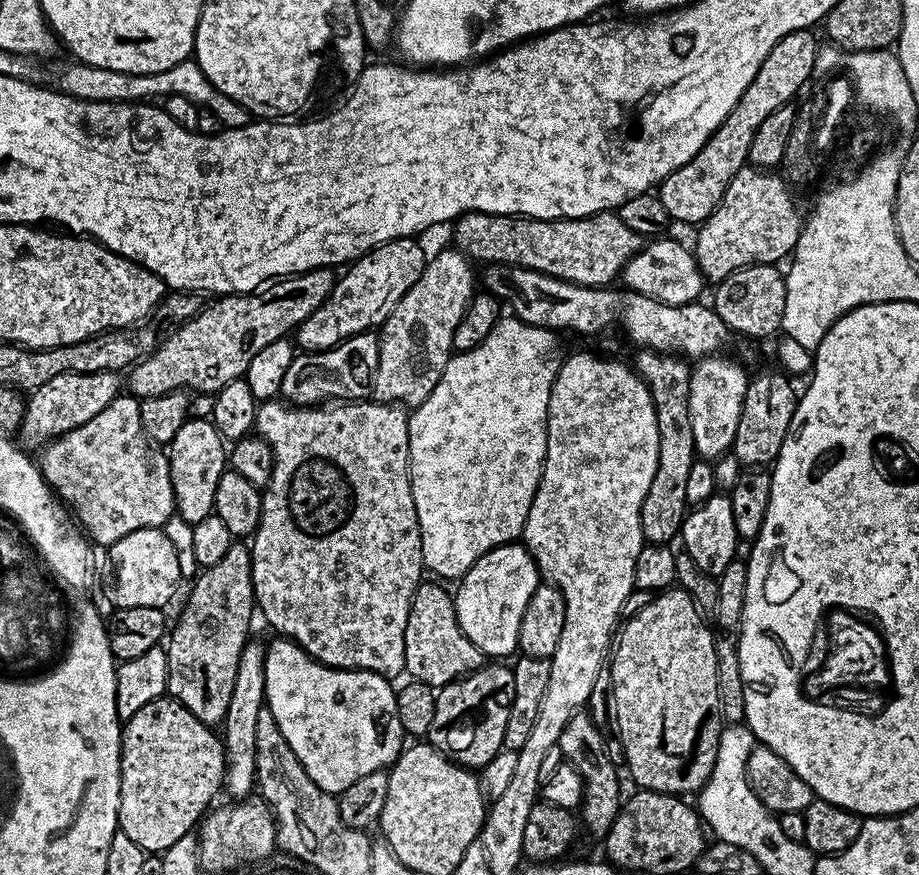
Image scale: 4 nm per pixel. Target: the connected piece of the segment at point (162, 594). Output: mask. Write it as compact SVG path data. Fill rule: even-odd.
M143 528L123 535L118 542L109 545L110 560L116 576L117 607L154 606L164 608L175 596L182 582L176 548L161 528Z

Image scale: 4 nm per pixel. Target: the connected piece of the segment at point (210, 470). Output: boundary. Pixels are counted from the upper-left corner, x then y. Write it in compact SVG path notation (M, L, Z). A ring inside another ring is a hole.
M211 419L184 421L182 430L174 434L172 443L167 445L170 457L168 469L172 479L172 498L175 515L186 523L194 525L202 518L213 515L214 490L218 490L218 478L226 471L226 441L218 434Z

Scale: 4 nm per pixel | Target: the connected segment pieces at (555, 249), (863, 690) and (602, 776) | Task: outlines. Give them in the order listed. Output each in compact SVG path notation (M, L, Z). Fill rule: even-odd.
M615 211L599 212L593 216L583 216L577 220L536 220L532 216L503 216L502 214L490 214L489 212L465 212L463 216L457 216L454 221L456 227L455 247L459 248L469 260L479 262L485 260L488 266L511 266L512 268L529 268L535 272L541 272L547 276L553 276L559 280L568 280L571 284L581 284L587 288L602 288L613 283L612 279L619 277L623 273L626 262L630 262L630 258L635 252L640 251L644 247L646 240L643 236L637 236L634 230L630 230L630 226L626 226L626 222L622 222L622 218Z
M824 604L820 616L816 616L812 640L808 640L808 648L804 648L800 672L796 672L796 692L800 692L804 704L832 708L832 712L844 712L844 716L860 716L860 720L880 720L880 716L888 716L888 708L900 700L900 684L896 684L896 660L892 660L892 640L888 640L888 632L884 632L884 620L880 620L872 608L860 608L860 604L855 604L850 614L833 604Z
M581 710L566 722L566 730L562 730L559 747L563 759L573 764L584 779L584 803L582 805L582 824L585 829L599 834L607 834L614 818L620 812L622 795L620 796L620 780L616 777L617 765L611 764L601 753L606 748L605 733L592 721L587 711Z

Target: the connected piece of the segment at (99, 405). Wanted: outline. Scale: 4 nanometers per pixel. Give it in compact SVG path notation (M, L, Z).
M115 372L58 374L58 378L53 378L51 382L46 382L43 386L38 386L38 390L34 390L27 397L24 405L24 421L20 424L18 436L21 436L29 444L29 446L27 445L29 449L43 449L45 445L58 439L59 436L64 436L70 430L74 430L78 426L90 422L90 418L94 418L94 414L102 414L102 410L106 406L110 406L110 402L114 402L114 398L121 395L121 392L122 380Z

